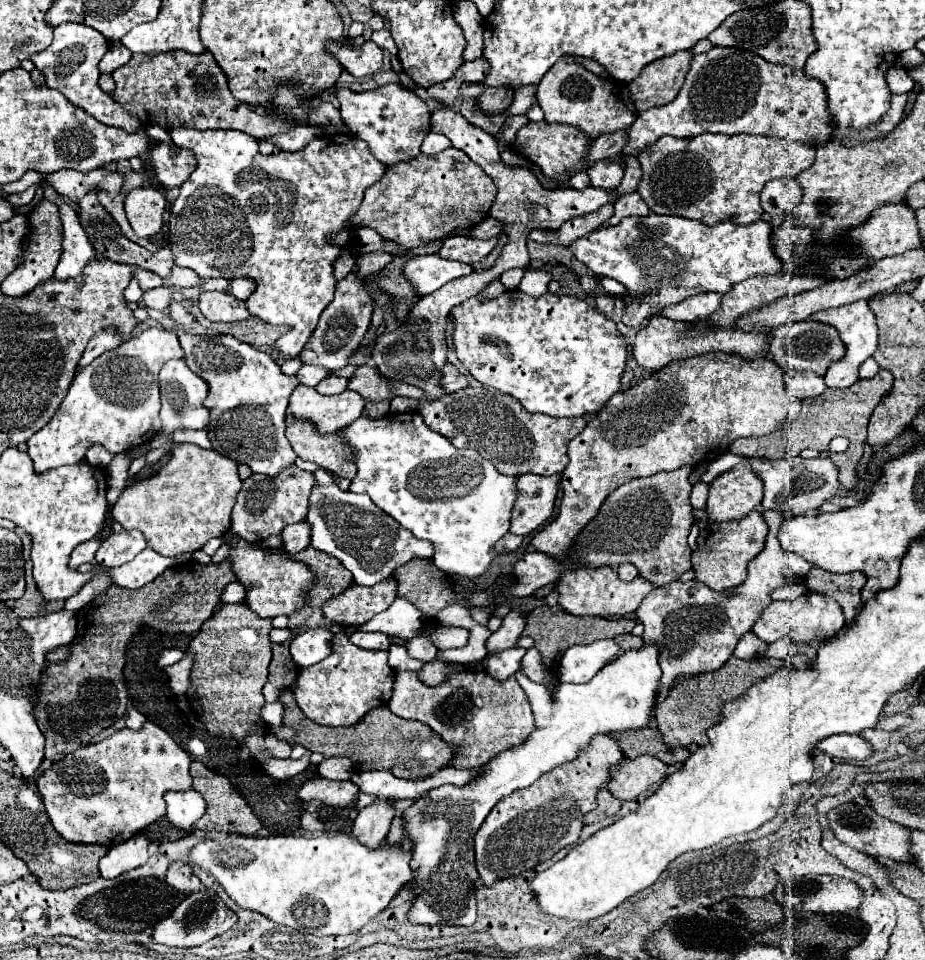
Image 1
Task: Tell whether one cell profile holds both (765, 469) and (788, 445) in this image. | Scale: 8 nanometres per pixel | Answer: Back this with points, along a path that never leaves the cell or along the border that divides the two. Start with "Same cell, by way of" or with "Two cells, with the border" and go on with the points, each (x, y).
Two cells, with the border (729, 451), (732, 452), (732, 454), (739, 454), (742, 456), (758, 458), (769, 458), (770, 460), (785, 460), (786, 458), (793, 458), (799, 456)

